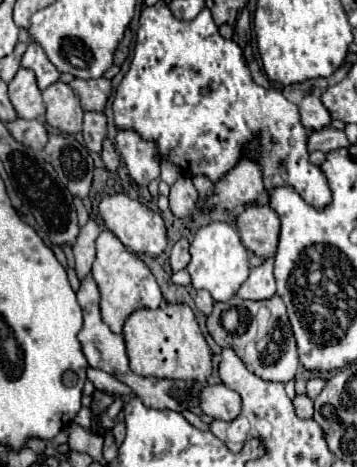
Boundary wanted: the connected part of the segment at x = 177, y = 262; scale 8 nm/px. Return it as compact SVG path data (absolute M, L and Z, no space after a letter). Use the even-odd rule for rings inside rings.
M181 238L179 242L175 242L175 246L171 250L171 258L169 258L173 272L183 270L189 264L189 258L191 258L189 256L189 242L187 242L187 238Z

